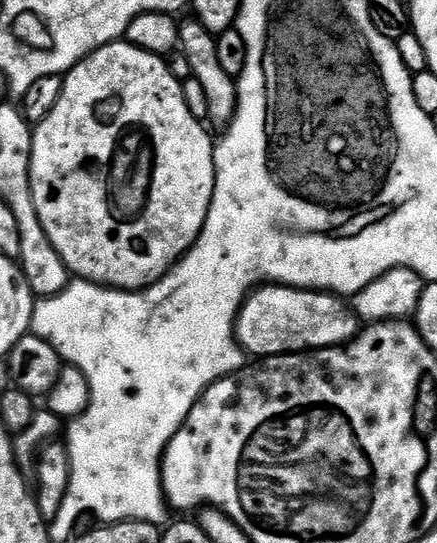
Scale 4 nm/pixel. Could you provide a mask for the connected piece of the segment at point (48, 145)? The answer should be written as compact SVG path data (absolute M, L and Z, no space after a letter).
M123 42L118 47L115 44L101 46L65 73L63 89L57 98L57 104L49 111L47 117L34 125L31 133L31 193L33 206L37 206L37 218L41 218L41 226L45 226L49 242L53 242L57 254L61 254L72 277L92 280L95 284L109 288L121 288L124 292L138 292L141 288L156 284L194 246L205 226L215 185L216 141L213 136L211 140L210 134L203 127L204 121L189 114L189 106L185 106L183 85L167 69L167 60L132 44Z

